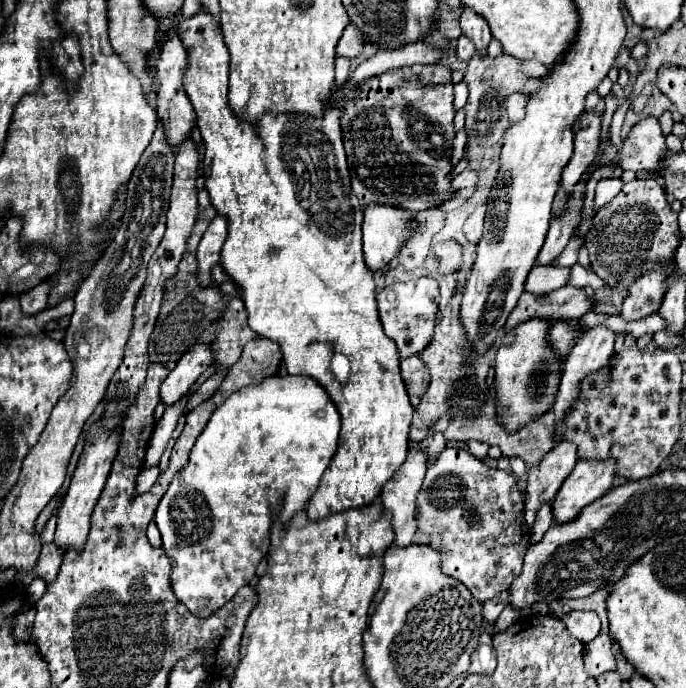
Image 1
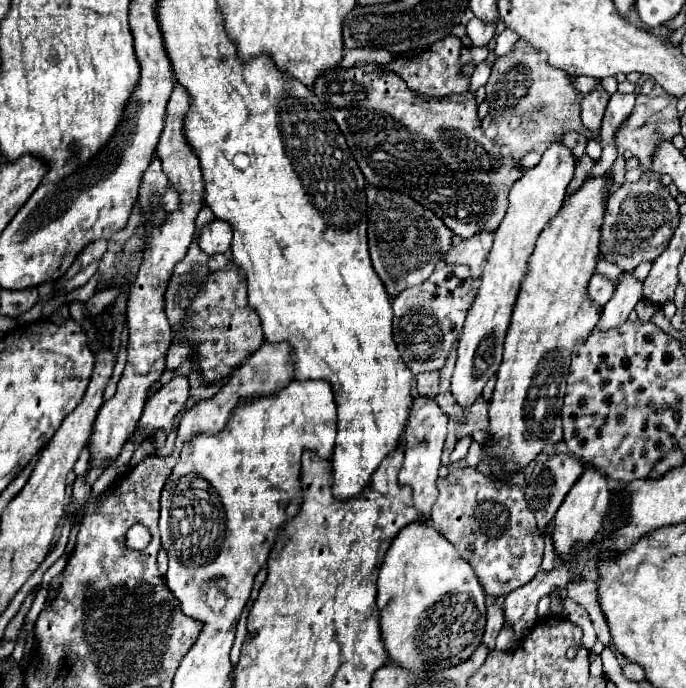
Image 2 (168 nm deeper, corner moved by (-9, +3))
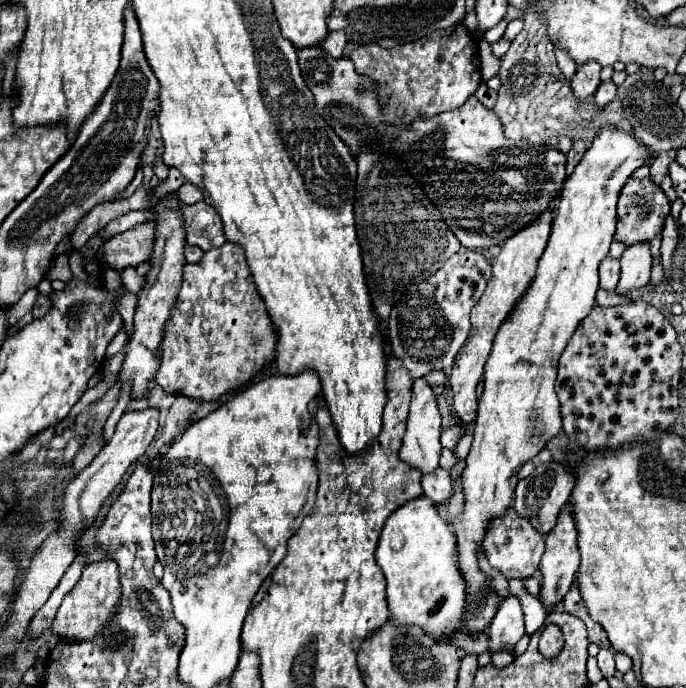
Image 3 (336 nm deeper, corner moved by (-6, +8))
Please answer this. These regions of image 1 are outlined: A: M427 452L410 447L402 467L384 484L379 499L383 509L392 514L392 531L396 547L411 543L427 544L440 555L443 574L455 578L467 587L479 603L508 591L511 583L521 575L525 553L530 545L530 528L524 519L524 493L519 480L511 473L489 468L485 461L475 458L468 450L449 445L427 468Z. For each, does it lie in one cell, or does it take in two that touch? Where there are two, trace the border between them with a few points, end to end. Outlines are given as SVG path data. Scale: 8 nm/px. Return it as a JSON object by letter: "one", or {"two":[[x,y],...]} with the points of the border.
{"A":{"two":[[427,468],[416,496],[417,512],[415,521],[417,528],[413,536],[414,542]]}}

